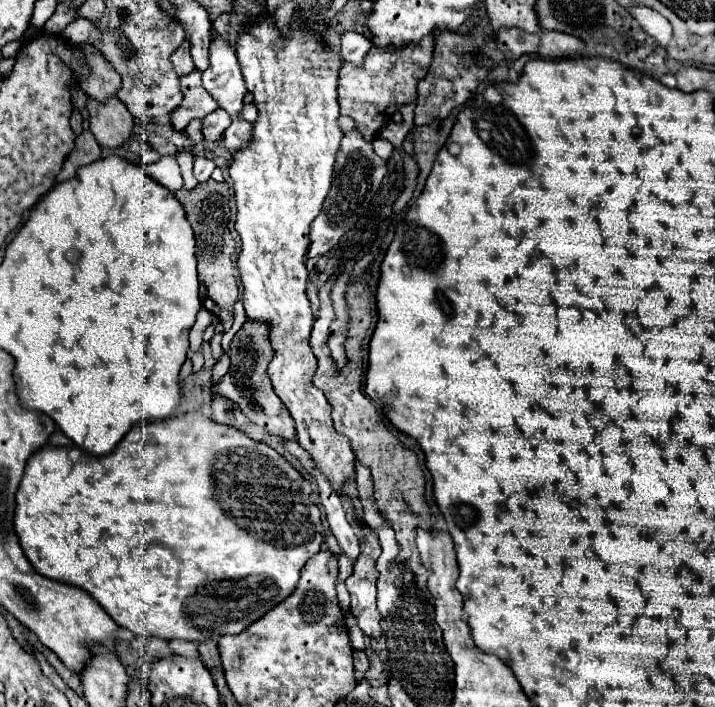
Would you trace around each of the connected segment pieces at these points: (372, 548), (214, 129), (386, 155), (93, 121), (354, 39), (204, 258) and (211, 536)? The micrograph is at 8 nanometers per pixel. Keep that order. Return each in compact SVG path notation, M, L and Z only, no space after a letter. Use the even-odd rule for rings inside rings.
M352 519L352 525L354 525L354 529L356 529L358 539L360 539L360 555L358 555L358 559L356 559L356 565L354 565L354 573L346 579L346 587L348 587L350 599L352 599L350 611L352 611L352 615L356 617L360 629L364 631L364 635L366 635L366 637L372 637L372 639L378 639L380 633L382 633L382 627L380 627L380 611L378 611L378 605L376 605L376 595L378 595L378 591L376 591L376 581L378 581L376 561L378 561L382 549L380 549L378 537L376 537L364 523Z
M216 109L202 119L202 133L206 141L220 141L222 133L230 127L232 119L224 109Z
M376 139L374 141L374 151L376 151L376 155L380 155L384 161L388 161L390 157L392 157L392 151L394 151L394 147L392 147L392 143L390 141L386 141L386 139Z
M88 97L90 131L102 147L120 147L132 133L134 117L118 97L96 101Z
M348 31L342 35L342 45L340 45L340 55L344 61L352 63L352 65L360 65L364 61L364 55L372 49L370 41L356 33L356 31Z
M206 181L200 183L196 189L186 191L180 189L174 193L174 197L182 203L186 211L186 219L190 221L194 235L196 235L196 257L198 257L198 281L200 285L204 283L206 289L200 289L200 299L204 307L216 315L216 319L222 323L224 331L228 331L234 323L234 303L240 295L236 279L234 279L234 263L232 263L232 253L234 253L234 239L228 229L230 221L230 195L228 195L228 183L216 183L216 181Z
M192 411L192 413L184 413L184 415L178 415L178 417L172 417L172 419L164 419L164 421L136 423L126 433L126 437L116 445L116 449L108 455L90 455L80 447L52 447L52 445L46 445L28 459L26 469L24 469L24 477L22 477L18 493L16 493L14 529L18 531L16 535L20 539L20 545L24 545L22 547L24 555L28 557L28 561L32 563L32 567L40 575L88 591L88 595L100 607L104 607L104 611L120 627L130 629L138 637L152 635L152 637L160 637L160 639L184 639L184 641L214 639L214 641L218 641L222 635L242 633L250 623L258 621L262 615L266 615L274 605L284 601L294 591L294 587L300 579L300 569L306 565L306 561L312 555L316 555L320 551L320 545L324 541L322 536L324 527L320 523L320 509L310 499L310 495L312 495L310 483L306 479L302 479L302 475L282 455L278 455L272 447L268 447L266 443L258 443L258 445L256 443L258 441L252 441L248 435L240 433L238 429L214 423L212 419L204 417L202 413ZM212 583L216 583L218 589L222 587L226 591L222 595L220 593L216 595Z

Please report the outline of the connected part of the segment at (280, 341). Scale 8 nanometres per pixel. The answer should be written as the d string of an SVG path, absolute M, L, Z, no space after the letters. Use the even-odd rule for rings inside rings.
M264 13L256 21L246 23L236 41L236 55L242 67L246 87L254 95L254 105L258 109L248 147L230 153L228 165L228 175L234 183L234 197L238 207L236 231L242 239L242 251L238 255L236 267L240 271L244 309L248 319L260 319L270 327L268 339L274 349L274 359L268 365L268 375L276 395L286 405L296 423L300 445L310 453L310 457L316 461L316 467L320 467L332 487L354 487L356 457L350 449L348 437L336 433L330 417L332 407L326 401L324 393L312 385L312 375L316 373L318 361L308 345L314 319L310 311L310 301L306 297L308 271L304 265L310 223L320 213L324 197L330 189L338 147L344 137L338 125L340 111L336 101L338 71L342 67L342 61L340 55L332 51L330 43L320 39L320 35L316 35L314 31L302 31L292 23L292 33L282 35L270 13Z

